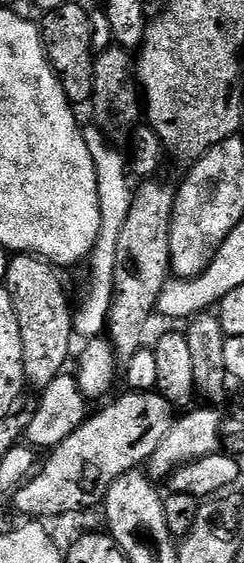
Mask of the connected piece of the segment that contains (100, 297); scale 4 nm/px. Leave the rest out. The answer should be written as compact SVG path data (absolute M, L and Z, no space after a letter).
M97 125L83 127L85 146L89 148L89 157L93 157L93 165L97 173L97 197L101 209L101 229L91 250L91 280L87 283L87 296L83 304L74 308L75 334L83 341L100 338L107 330L107 317L115 292L115 270L117 269L117 241L121 238L121 229L129 217L129 207L133 198L132 176L129 174L129 159L114 147L112 140L103 134Z

